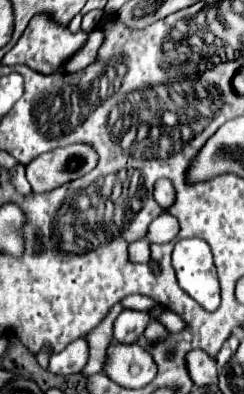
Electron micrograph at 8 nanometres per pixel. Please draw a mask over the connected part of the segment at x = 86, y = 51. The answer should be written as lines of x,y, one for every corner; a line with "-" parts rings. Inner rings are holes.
92,32
92,34
88,36
86,44
84,44
76,54
72,54
72,56
64,62
62,70
64,70
64,72
78,72
78,70
86,68
86,66
94,60
96,50
98,50
100,44
102,44
102,34
100,34
100,32

